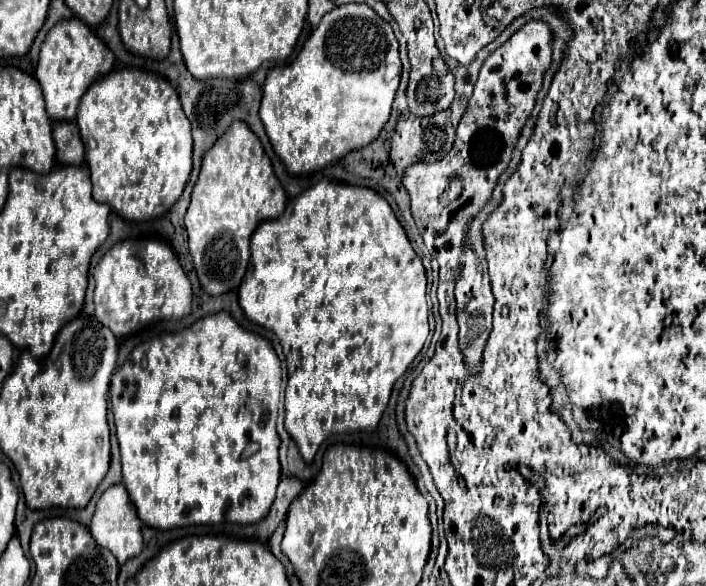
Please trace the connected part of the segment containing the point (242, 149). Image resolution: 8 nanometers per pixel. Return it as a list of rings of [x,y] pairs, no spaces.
[[[232,123],[226,135],[206,151],[184,217],[194,269],[208,295],[222,295],[240,285],[250,259],[252,231],[264,219],[278,219],[284,213],[286,199],[288,197],[272,171],[260,139],[246,123]]]

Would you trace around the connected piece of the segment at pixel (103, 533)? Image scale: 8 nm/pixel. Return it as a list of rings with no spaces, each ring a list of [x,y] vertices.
[[[120,483],[120,485],[112,485],[108,487],[98,505],[96,505],[96,511],[94,511],[94,517],[92,517],[92,525],[90,525],[90,533],[92,537],[96,539],[96,543],[100,543],[100,547],[112,551],[112,555],[116,555],[118,563],[126,563],[128,559],[140,555],[142,551],[142,531],[140,531],[140,519],[136,515],[136,507],[130,503],[128,499],[128,493],[126,493],[126,487]]]

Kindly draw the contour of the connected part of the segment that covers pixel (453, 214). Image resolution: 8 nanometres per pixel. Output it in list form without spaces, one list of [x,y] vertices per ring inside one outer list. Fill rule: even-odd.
[[[530,21],[522,29],[518,29],[504,45],[492,51],[480,67],[474,93],[468,99],[466,113],[460,119],[456,139],[448,155],[434,163],[414,163],[416,191],[408,187],[408,183],[412,183],[412,179],[408,179],[408,167],[402,177],[402,183],[410,195],[410,207],[418,231],[426,243],[426,249],[440,265],[438,301],[442,327],[446,327],[442,331],[452,333],[452,329],[456,327],[456,335],[459,333],[454,283],[460,275],[458,259],[462,255],[462,229],[486,205],[498,175],[508,167],[522,125],[534,109],[536,93],[552,59],[550,37],[550,27],[546,23]]]

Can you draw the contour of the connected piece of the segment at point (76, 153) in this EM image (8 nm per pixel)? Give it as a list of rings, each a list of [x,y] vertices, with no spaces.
[[[54,123],[52,137],[56,143],[56,161],[60,165],[82,165],[84,143],[76,131],[76,123]]]

